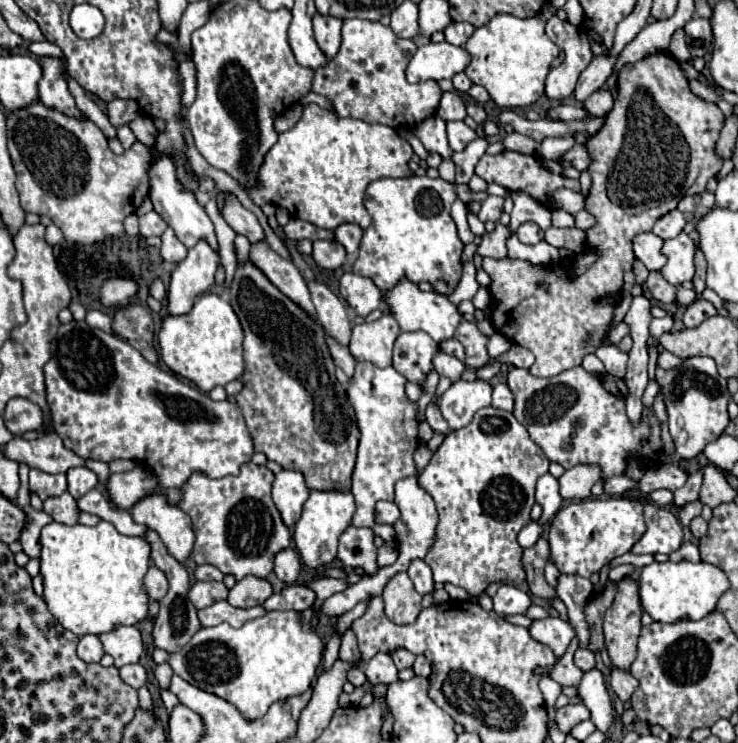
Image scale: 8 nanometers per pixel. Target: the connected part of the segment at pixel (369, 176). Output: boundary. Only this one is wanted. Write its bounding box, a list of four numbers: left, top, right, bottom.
[249,103,413,231]

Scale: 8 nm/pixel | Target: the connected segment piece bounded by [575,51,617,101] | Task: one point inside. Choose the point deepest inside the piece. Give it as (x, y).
(599, 69)

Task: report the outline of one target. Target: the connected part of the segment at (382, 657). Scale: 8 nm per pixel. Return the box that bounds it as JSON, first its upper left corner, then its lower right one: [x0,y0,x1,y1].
[363,653,397,685]

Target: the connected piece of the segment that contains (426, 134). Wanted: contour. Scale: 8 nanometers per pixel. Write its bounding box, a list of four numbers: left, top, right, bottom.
[413,117,451,157]

